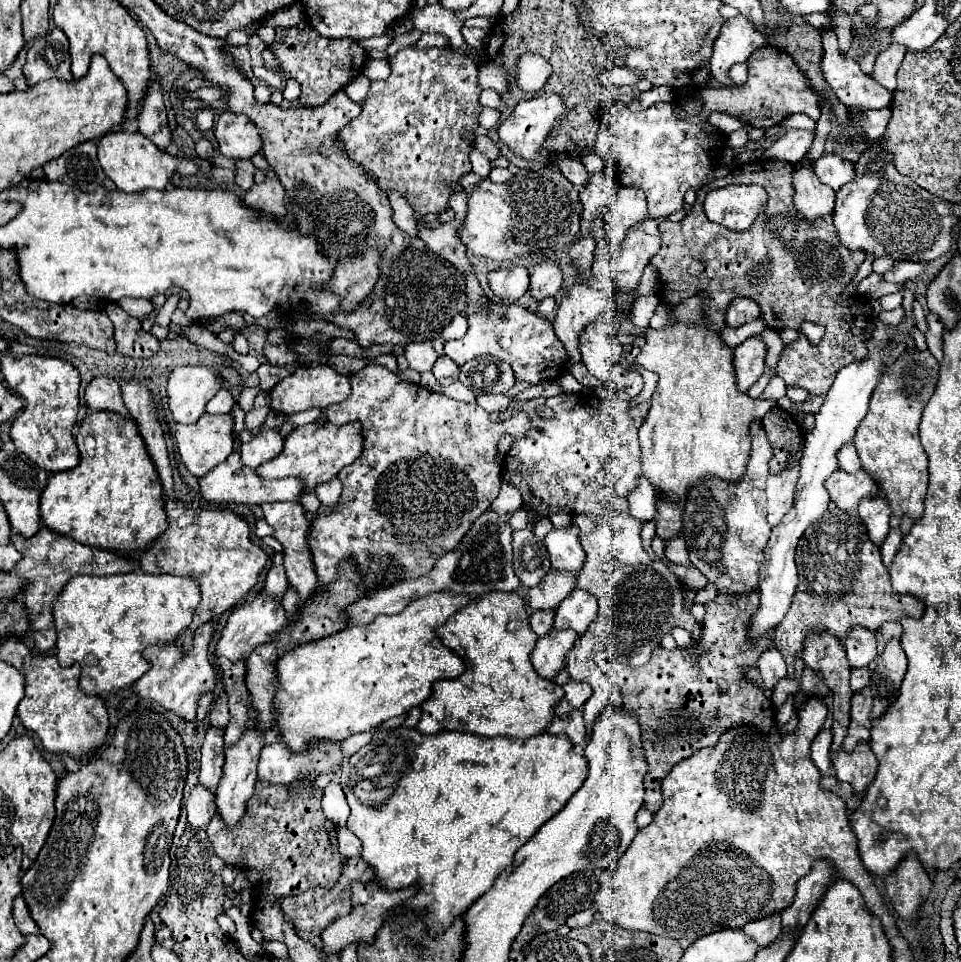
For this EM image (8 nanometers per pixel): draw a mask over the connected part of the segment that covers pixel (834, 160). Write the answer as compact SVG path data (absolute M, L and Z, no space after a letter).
M824 154L814 162L814 174L832 190L838 190L840 186L854 180L854 166L838 154Z

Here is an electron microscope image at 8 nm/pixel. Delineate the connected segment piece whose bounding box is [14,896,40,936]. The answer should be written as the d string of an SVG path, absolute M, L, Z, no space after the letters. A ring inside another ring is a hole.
M18 896L16 900L14 900L14 922L16 922L16 926L20 928L20 932L22 934L40 934L40 930L38 930L38 924L34 922L34 918L30 916L30 910L28 910L28 906L26 906L26 900L22 898L22 896Z

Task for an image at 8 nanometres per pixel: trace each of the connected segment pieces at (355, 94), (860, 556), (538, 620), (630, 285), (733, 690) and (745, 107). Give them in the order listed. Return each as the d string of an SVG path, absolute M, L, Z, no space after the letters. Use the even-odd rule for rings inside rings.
M360 74L360 76L358 76L354 82L350 82L350 86L346 86L344 90L346 90L346 94L350 96L350 100L362 102L362 100L366 98L368 90L370 90L370 80L368 80L364 74Z
M832 508L822 518L818 518L818 522L812 522L808 526L806 534L802 534L802 538L798 542L796 562L798 562L800 584L798 584L798 590L794 592L790 610L786 612L784 620L774 630L774 646L788 664L788 678L794 678L794 660L802 656L804 640L810 634L828 632L828 634L834 634L836 638L844 640L846 634L854 626L862 626L866 630L876 632L888 620L896 622L902 618L920 618L924 612L924 604L920 600L916 600L912 596L902 598L900 594L896 594L892 590L888 570L882 566L882 560L880 560L880 548L868 540L866 528L856 512L842 512L838 508ZM882 594L892 594L894 600L882 600Z
M538 610L530 616L530 626L540 638L552 630L552 624L554 624L554 612L552 610Z
M648 218L630 234L626 236L618 260L616 260L616 284L620 290L616 290L616 304L626 320L632 316L632 306L638 300L634 296L634 290L640 284L642 272L650 258L660 250L660 234L658 234L658 222Z
M758 590L740 598L718 594L716 600L704 604L706 616L702 638L686 648L639 648L638 652L627 656L607 655L604 648L595 654L594 661L604 674L608 674L608 688L620 690L622 705L624 698L622 708L626 708L628 714L634 714L640 722L642 750L648 762L644 808L652 814L662 806L660 782L678 762L690 758L696 750L716 746L720 736L736 726L754 726L762 728L762 732L770 732L775 718L773 703L758 686L754 686L754 682L750 682L750 678L746 680L744 674L744 668L754 666L758 656L772 644L770 632L758 640L750 640L748 636L750 618L756 614L758 602ZM619 661L626 661L630 666L619 664Z
M764 46L758 52L754 52L748 58L748 80L742 86L718 86L718 88L704 88L700 92L700 98L704 102L704 112L698 116L688 116L680 106L680 118L688 122L702 122L708 118L710 112L726 112L736 118L740 118L748 126L756 128L770 128L780 124L786 116L796 112L806 112L810 118L820 118L820 100L818 94L808 88L808 80L804 72L798 68L794 58L790 54L778 52L776 46Z

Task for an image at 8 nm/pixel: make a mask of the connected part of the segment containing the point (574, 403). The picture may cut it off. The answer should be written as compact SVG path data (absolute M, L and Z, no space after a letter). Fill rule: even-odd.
M609 384L609 396L600 398L596 394L558 394L552 398L534 398L528 402L520 402L518 406L528 412L532 420L532 430L528 432L528 438L518 440L512 444L508 454L504 456L502 464L502 478L516 486L522 492L524 504L532 516L530 524L536 526L538 520L550 518L552 514L584 514L590 520L602 518L608 520L612 530L620 536L620 554L614 554L616 560L628 566L638 566L652 562L648 552L642 546L640 540L640 530L642 530L642 520L632 518L628 510L628 494L636 488L638 476L640 476L640 444L638 444L638 428L646 418L634 418L630 410L636 406L632 400L624 400L616 394L617 388ZM538 406L548 406L554 412L554 418L540 418L536 414Z

